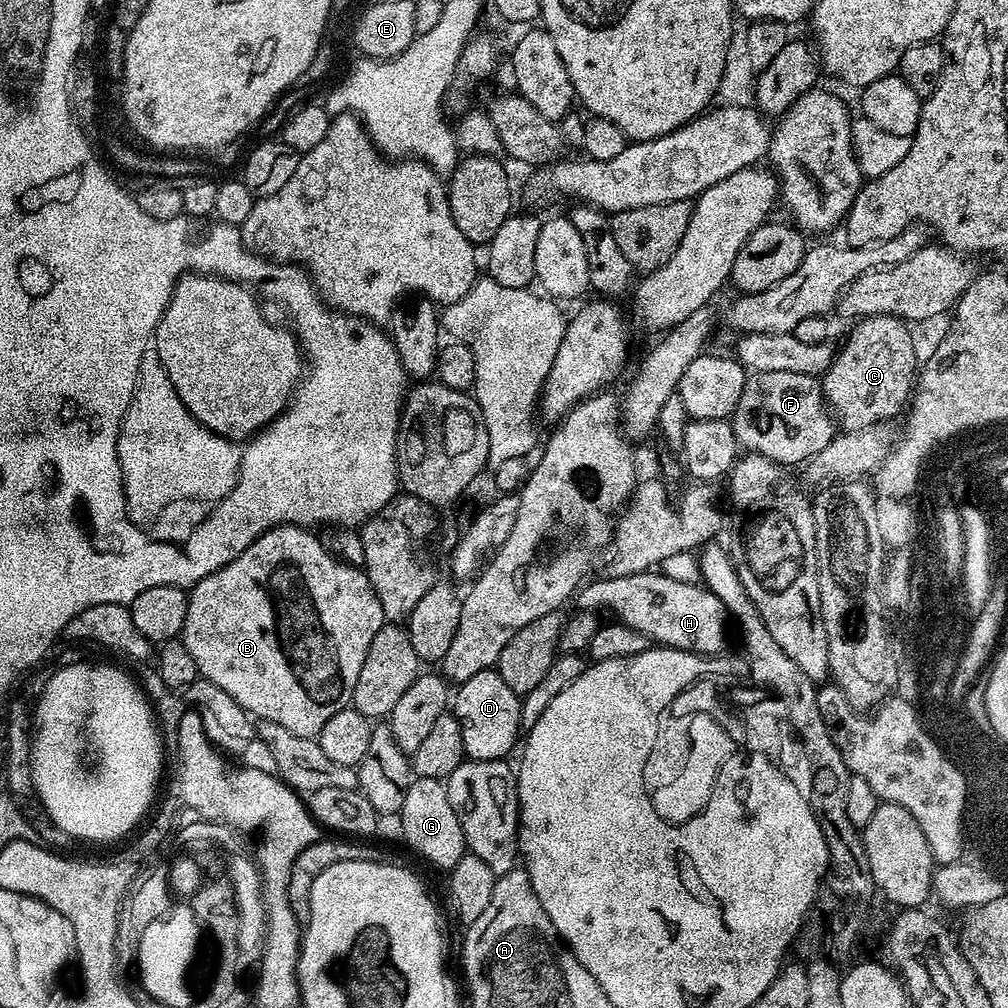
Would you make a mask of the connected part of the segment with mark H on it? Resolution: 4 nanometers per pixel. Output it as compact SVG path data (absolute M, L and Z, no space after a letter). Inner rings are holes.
M660 570L626 577L605 575L602 580L591 580L575 593L574 604L577 609L596 612L600 607L609 608L619 623L646 634L649 641L666 648L696 652L699 656L709 658L725 651L730 617L726 606L722 606L720 599L703 583L675 580Z

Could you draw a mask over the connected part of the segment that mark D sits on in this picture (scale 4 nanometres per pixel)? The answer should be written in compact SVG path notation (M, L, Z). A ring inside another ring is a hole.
M487 668L470 678L459 681L450 708L462 726L462 746L469 760L503 760L512 747L517 747L522 736L520 722L520 701L506 682L502 682L500 673Z

